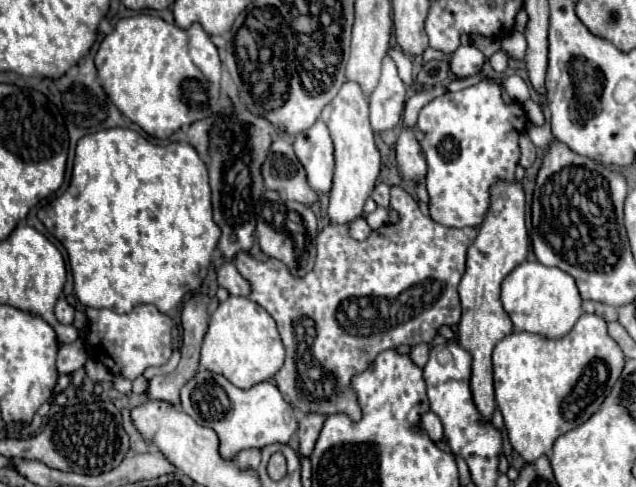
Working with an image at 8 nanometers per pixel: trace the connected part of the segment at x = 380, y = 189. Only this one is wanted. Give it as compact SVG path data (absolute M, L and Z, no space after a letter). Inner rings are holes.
M378 183L372 191L372 199L378 203L378 205L384 205L384 207L390 207L388 201L390 201L390 187L386 183Z

